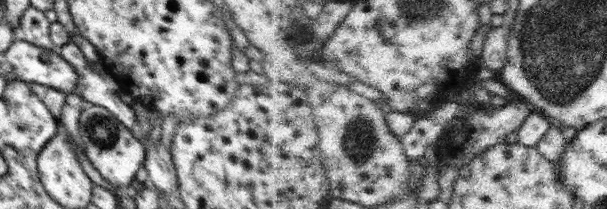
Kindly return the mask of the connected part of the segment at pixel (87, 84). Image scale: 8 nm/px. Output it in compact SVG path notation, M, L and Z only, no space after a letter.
M72 41L63 45L59 53L67 63L71 63L79 75L75 93L89 104L101 106L110 111L123 125L136 134L138 119L131 106L120 98L119 84L108 74L101 75L89 66L83 52Z

